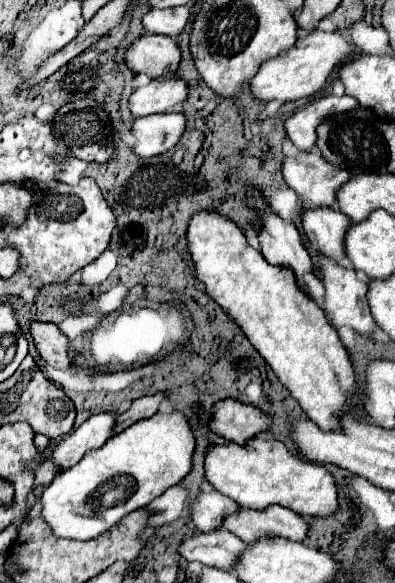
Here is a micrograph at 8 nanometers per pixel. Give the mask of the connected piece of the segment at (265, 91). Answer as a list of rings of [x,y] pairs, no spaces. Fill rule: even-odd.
[[[312,31],[304,39],[298,39],[298,43],[288,49],[288,53],[282,53],[280,57],[266,61],[258,73],[256,79],[252,79],[252,95],[260,101],[294,101],[300,97],[310,97],[316,91],[320,91],[334,69],[344,65],[346,61],[354,59],[354,45],[346,41],[346,37],[340,31]]]

